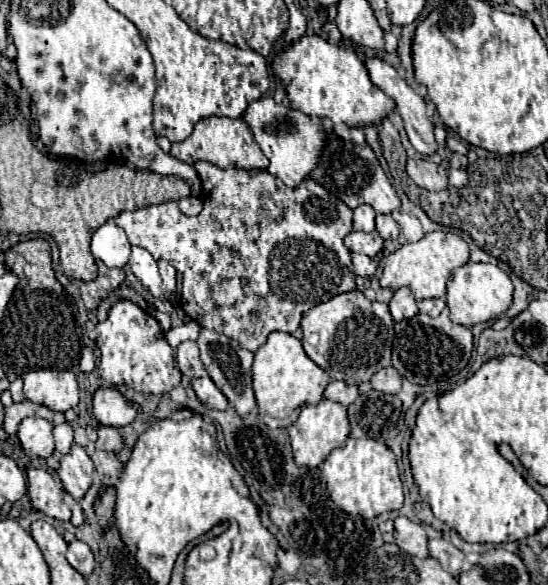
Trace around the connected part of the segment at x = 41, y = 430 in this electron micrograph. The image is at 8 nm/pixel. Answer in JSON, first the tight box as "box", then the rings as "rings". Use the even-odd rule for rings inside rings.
{"box":[17,417,55,457],"rings":[[[25,417],[19,425],[17,437],[23,445],[23,451],[29,457],[49,457],[55,449],[53,435],[51,435],[51,423],[41,417]]]}

